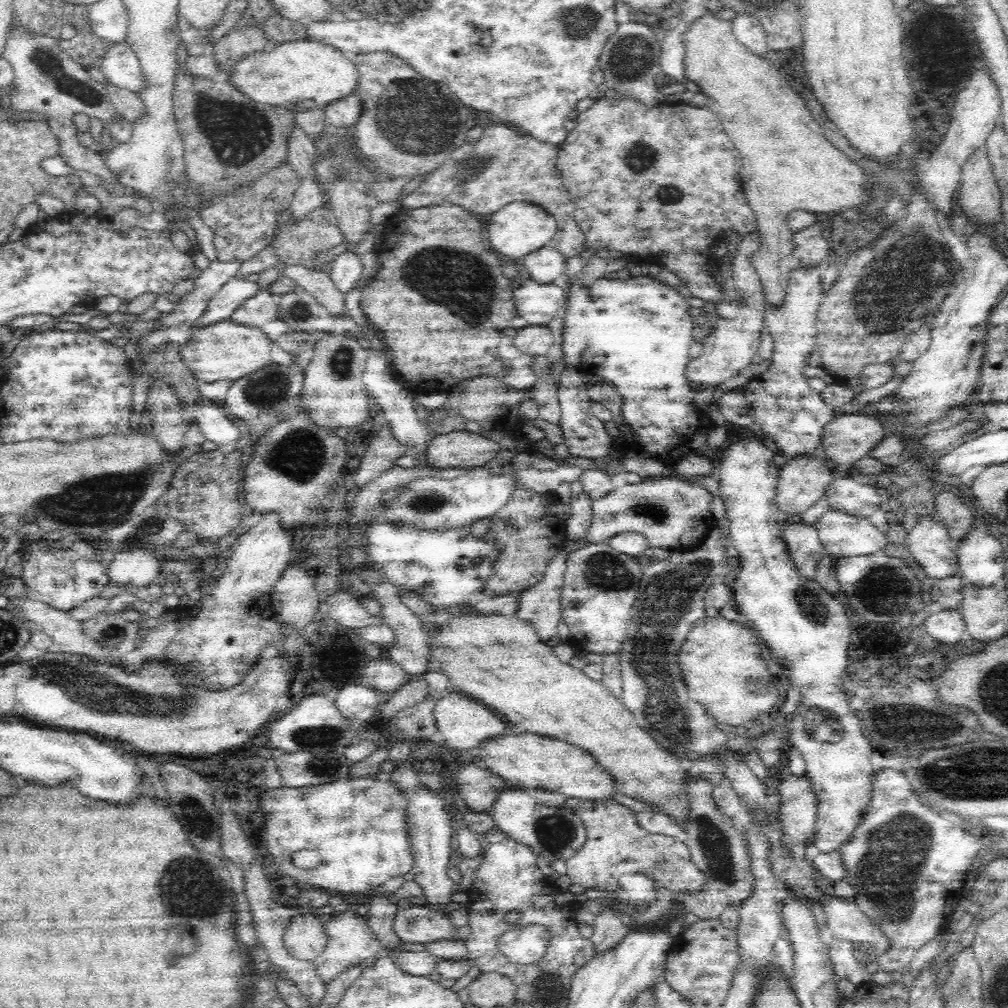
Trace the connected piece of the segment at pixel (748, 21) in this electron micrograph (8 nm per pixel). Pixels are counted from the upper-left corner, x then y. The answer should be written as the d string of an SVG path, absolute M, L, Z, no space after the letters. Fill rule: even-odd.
M740 13L732 21L732 32L736 39L748 47L752 53L765 57L768 41L760 21L750 13Z

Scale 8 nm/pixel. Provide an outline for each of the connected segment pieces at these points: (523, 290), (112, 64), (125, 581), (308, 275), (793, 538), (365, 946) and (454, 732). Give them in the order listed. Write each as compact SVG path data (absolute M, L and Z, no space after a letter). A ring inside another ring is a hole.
M528 279L524 284L514 284L513 304L517 316L522 316L527 326L547 326L565 306L564 294L553 283L539 284Z
M125 40L112 43L100 61L100 69L109 84L132 92L148 88L147 76L144 76L139 58Z
M125 549L108 559L107 577L112 586L148 588L161 572L161 557L155 552Z
M280 265L279 268L280 276L308 292L330 315L340 319L344 314L346 295L338 291L329 274L302 265Z
M792 516L782 518L782 522L787 521L787 524L783 525L783 538L787 542L788 554L800 576L815 580L820 556L826 556L827 552L819 541L813 525L798 523L797 519L790 520L790 524L790 517Z
M354 906L344 912L330 912L324 925L327 932L327 945L322 954L311 960L311 962L322 982L326 984L334 979L336 975L339 975L340 972L345 971L346 968L362 963L366 958L372 958L381 950L380 941L370 931L363 908Z
M458 692L440 697L435 702L434 708L433 715L438 729L438 737L443 740L443 744L448 746L448 749L452 749L454 752L461 753L472 750L480 744L484 744L486 740L508 732L506 725L496 712Z

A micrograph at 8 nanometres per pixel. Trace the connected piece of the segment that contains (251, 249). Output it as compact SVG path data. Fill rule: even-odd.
M288 160L278 164L260 176L254 184L244 184L240 192L218 196L210 206L198 211L204 224L214 232L214 248L218 262L244 262L256 256L270 242L274 241L277 229L277 216L291 204L296 189L300 186L299 176L296 176Z

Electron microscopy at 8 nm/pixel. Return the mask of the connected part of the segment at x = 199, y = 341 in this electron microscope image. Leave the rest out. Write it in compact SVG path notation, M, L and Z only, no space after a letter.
M220 321L206 328L200 328L195 336L191 336L180 348L180 352L182 361L197 379L203 382L218 382L218 380L234 382L272 364L272 343L273 341L264 335L262 329L232 321Z

